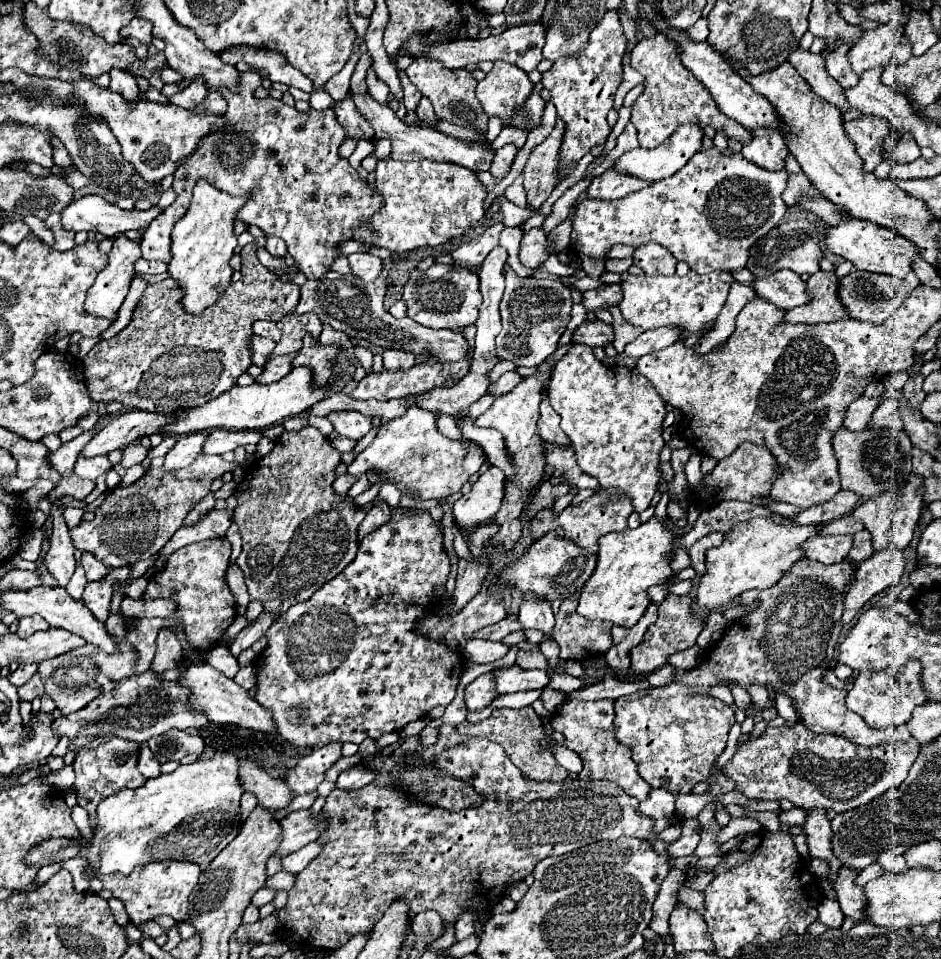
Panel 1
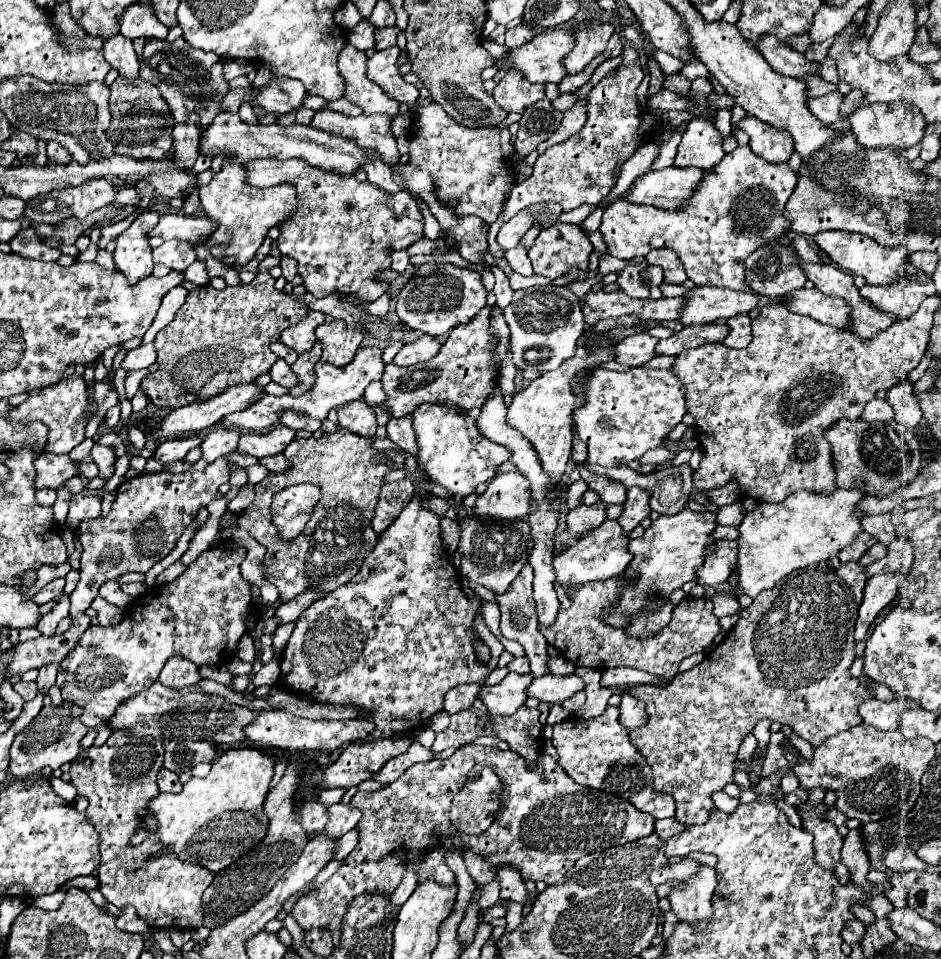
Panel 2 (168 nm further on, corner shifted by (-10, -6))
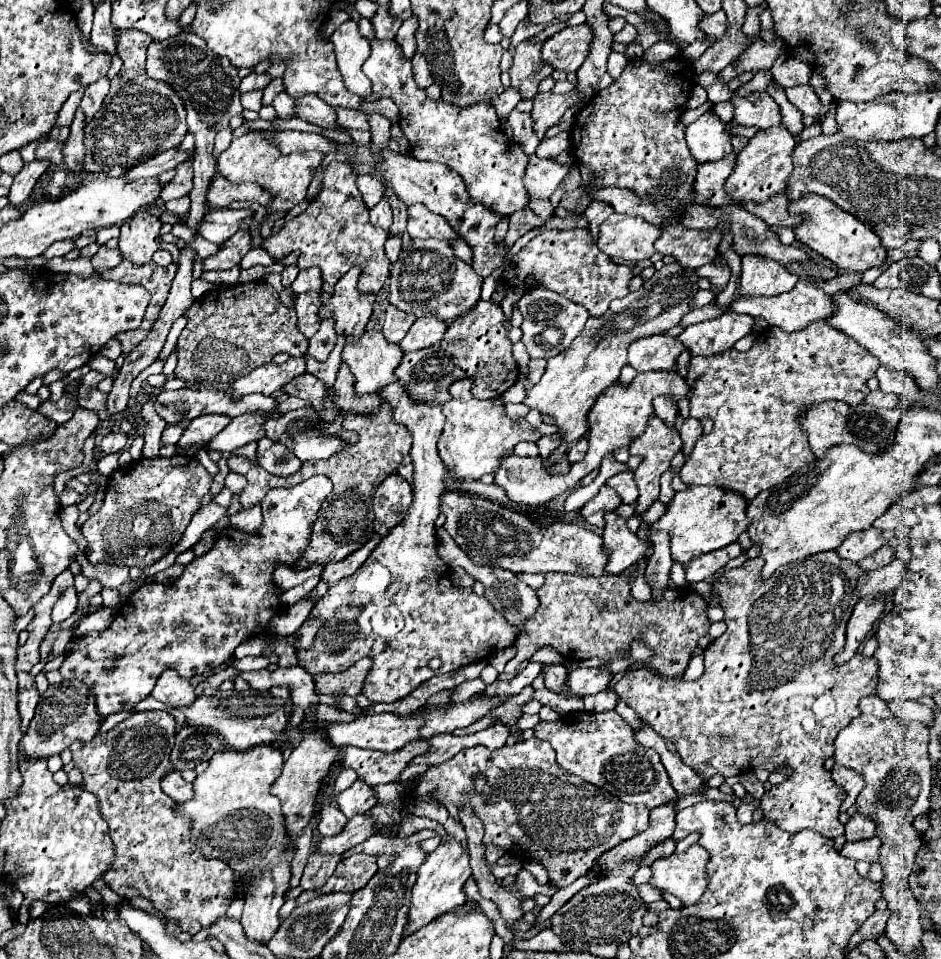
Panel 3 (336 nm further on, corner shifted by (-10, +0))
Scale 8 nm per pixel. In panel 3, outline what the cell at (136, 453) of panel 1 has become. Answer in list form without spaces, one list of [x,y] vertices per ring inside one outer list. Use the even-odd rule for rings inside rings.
[[[206,414],[202,418],[196,418],[192,420],[190,428],[184,430],[182,438],[180,438],[180,446],[188,446],[188,444],[194,444],[194,442],[208,442],[212,440],[220,430],[224,430],[228,424],[230,424],[230,416],[224,416],[224,414]]]

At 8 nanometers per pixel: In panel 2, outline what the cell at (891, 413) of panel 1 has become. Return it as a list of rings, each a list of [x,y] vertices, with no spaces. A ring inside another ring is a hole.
[[[902,380],[900,384],[896,384],[894,388],[888,390],[888,402],[894,408],[896,420],[906,426],[906,428],[914,428],[920,424],[922,420],[922,410],[918,408],[914,394],[912,394],[912,382],[910,380]]]

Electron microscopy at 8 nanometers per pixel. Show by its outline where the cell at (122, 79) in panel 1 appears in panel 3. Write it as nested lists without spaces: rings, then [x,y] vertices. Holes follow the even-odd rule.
[[[96,2],[94,6],[94,26],[92,26],[92,44],[106,48],[108,54],[114,52],[114,34],[116,30],[110,24],[110,2]]]

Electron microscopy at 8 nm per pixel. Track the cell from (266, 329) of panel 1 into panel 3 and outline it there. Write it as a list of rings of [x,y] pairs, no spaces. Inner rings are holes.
[[[290,358],[284,364],[266,364],[262,365],[248,374],[238,378],[232,384],[232,394],[240,398],[242,394],[266,394],[270,396],[272,392],[280,390],[284,384],[294,380],[296,376],[306,374],[306,362],[304,358]]]

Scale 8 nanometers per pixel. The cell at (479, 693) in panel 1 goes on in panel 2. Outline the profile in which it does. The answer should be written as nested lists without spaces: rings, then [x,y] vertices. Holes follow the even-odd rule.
[[[510,672],[496,686],[482,686],[478,696],[488,708],[490,716],[510,716],[514,714],[526,700],[526,684],[530,684],[530,674],[514,674]]]

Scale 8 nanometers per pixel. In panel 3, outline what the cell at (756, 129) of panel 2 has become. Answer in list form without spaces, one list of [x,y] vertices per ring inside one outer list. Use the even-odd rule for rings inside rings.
[[[732,92],[730,102],[734,106],[732,120],[738,124],[750,124],[750,126],[758,126],[760,130],[764,130],[782,122],[780,108],[770,98],[768,92],[750,92],[746,96]]]

